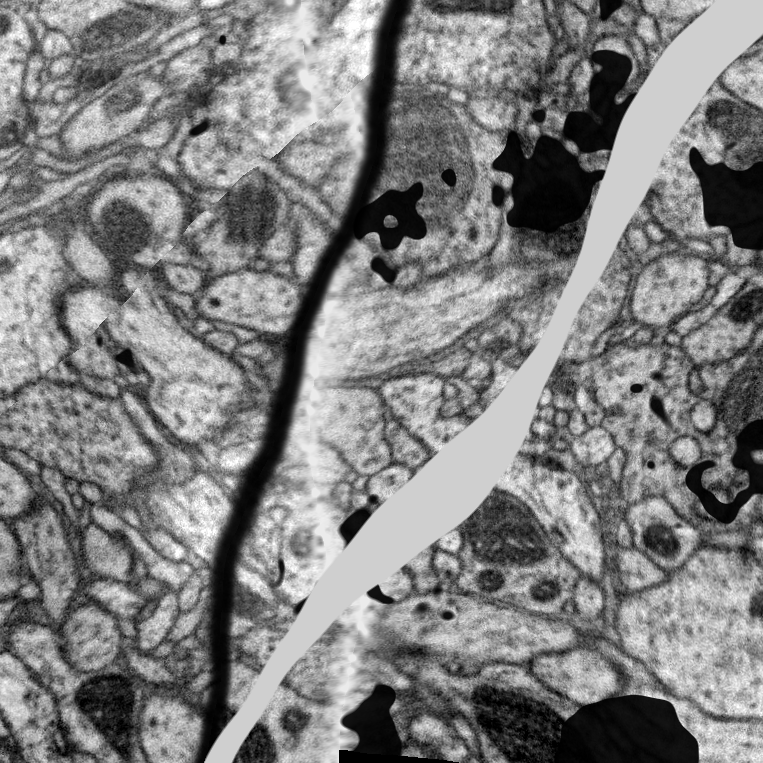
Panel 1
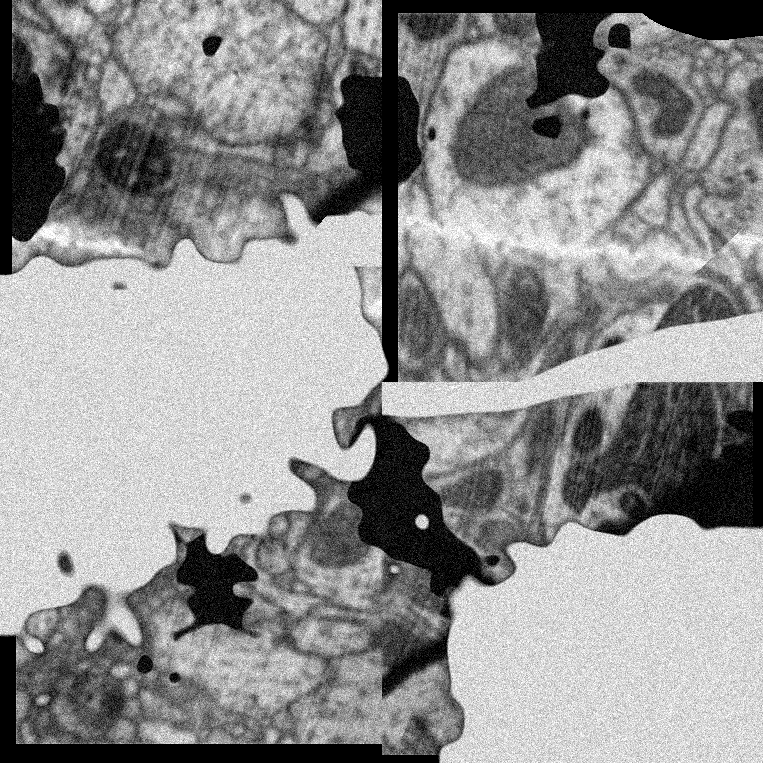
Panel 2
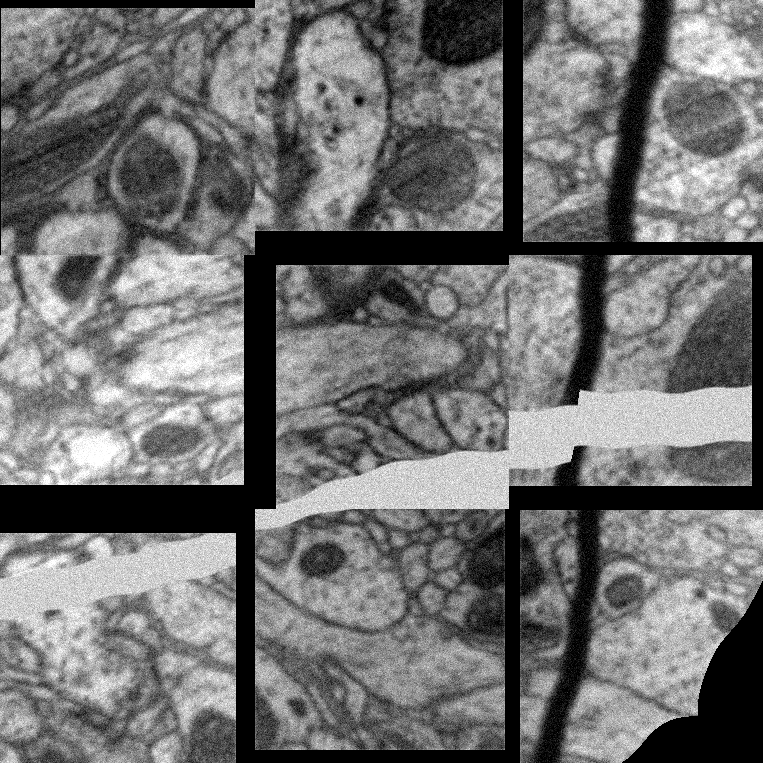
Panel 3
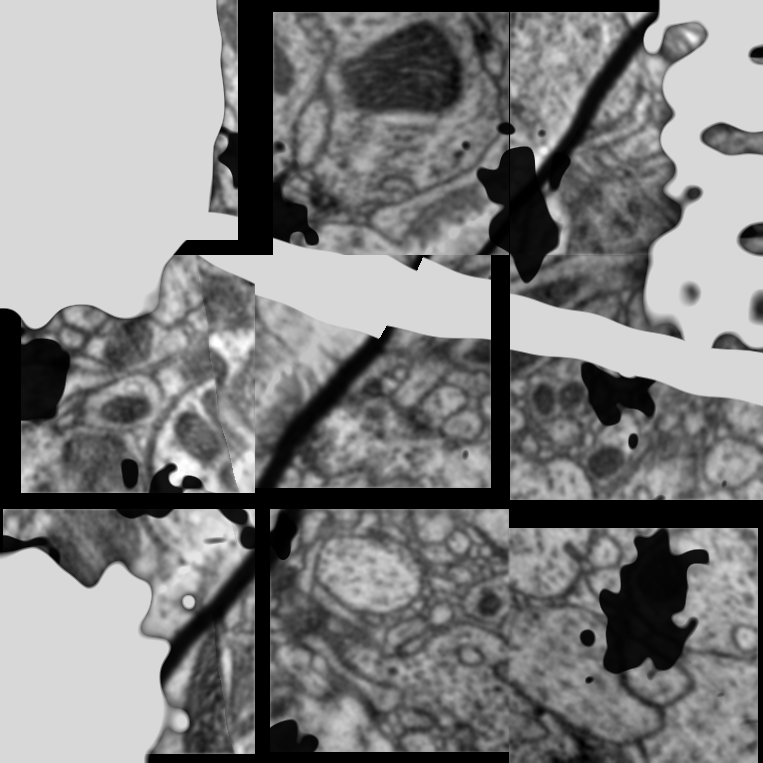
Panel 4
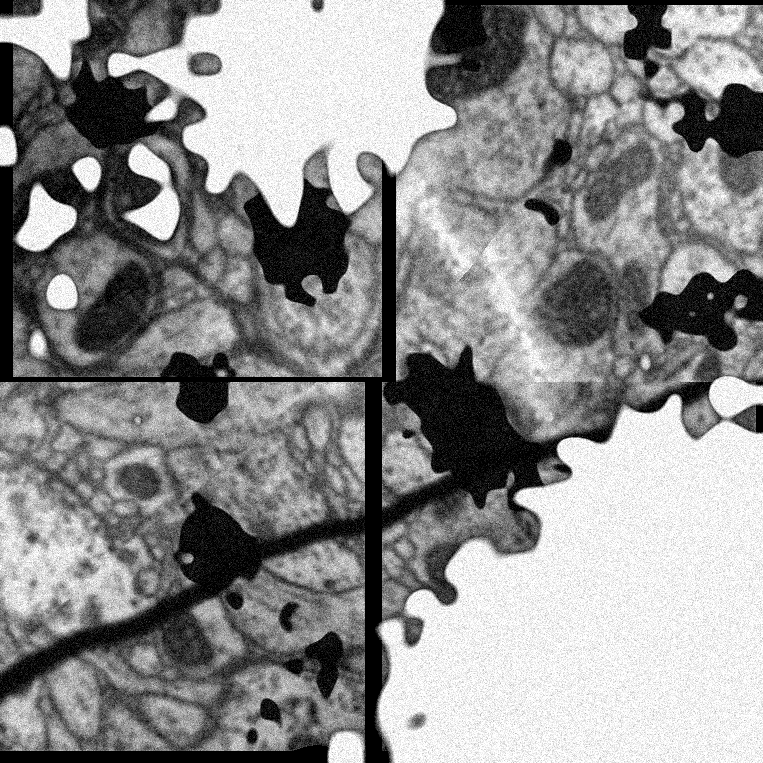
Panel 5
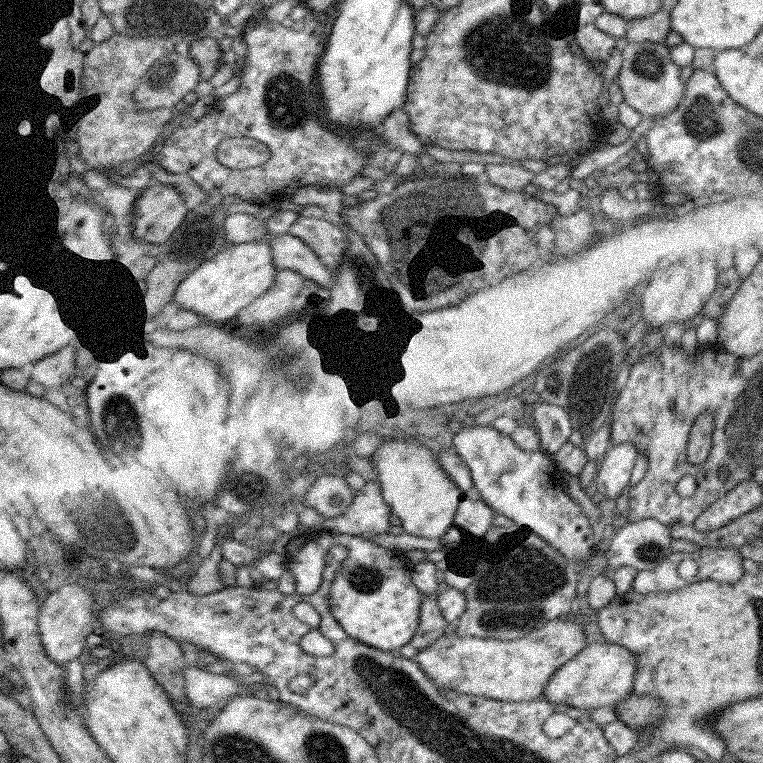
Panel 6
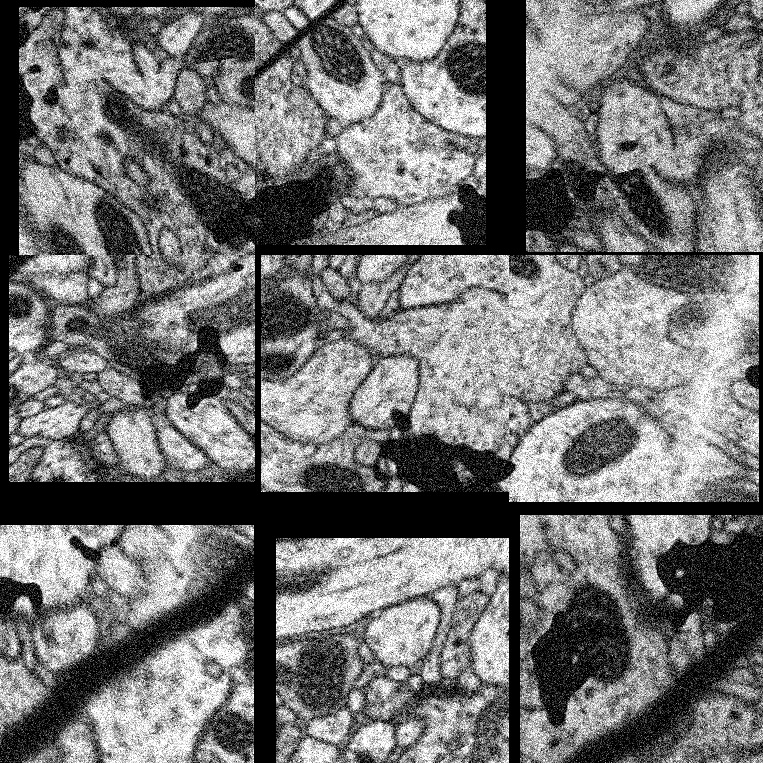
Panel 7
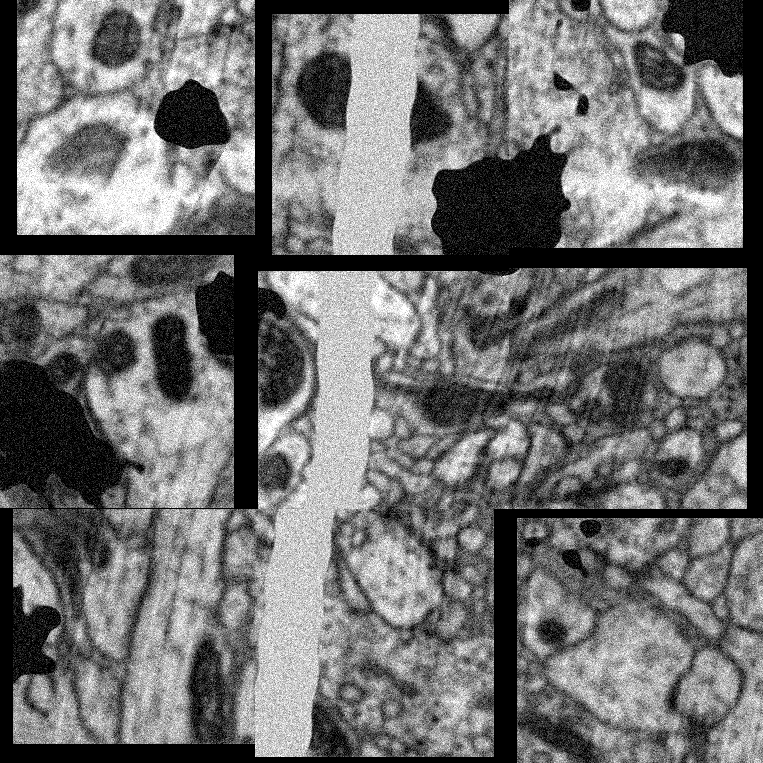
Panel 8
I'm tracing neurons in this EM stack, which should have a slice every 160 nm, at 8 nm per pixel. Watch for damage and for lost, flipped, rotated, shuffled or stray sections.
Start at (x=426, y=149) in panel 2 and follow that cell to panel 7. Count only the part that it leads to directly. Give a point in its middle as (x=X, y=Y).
(x=582, y=484)

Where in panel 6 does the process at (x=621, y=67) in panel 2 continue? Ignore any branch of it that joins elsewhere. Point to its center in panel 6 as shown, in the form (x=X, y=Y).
(x=241, y=153)

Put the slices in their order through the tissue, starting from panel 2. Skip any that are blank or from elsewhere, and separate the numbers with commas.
2, 4, 8, 7, 6, 1, 3, 5

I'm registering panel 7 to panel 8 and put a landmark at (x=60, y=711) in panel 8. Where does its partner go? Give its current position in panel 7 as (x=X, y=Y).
(x=603, y=195)

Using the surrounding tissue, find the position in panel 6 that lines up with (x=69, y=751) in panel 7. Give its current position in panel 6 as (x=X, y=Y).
(x=140, y=522)

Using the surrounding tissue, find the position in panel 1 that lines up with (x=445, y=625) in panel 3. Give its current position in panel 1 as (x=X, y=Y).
(x=452, y=589)

